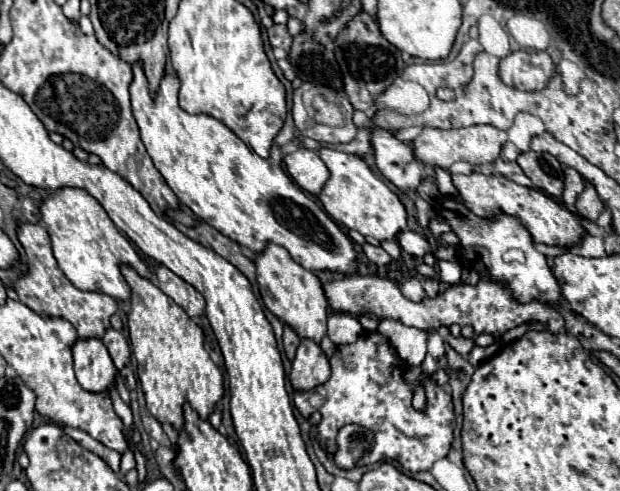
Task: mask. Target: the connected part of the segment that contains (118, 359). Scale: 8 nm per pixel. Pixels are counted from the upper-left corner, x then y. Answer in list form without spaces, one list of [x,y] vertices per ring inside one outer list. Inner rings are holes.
[[[109,328],[101,340],[107,346],[113,364],[117,366],[117,370],[121,370],[129,362],[129,358],[131,358],[131,350],[129,350],[129,344],[127,344],[125,336],[121,332]]]

